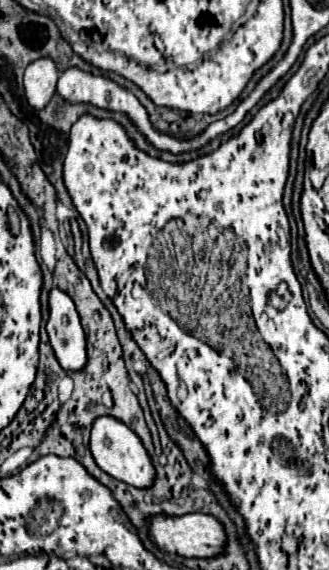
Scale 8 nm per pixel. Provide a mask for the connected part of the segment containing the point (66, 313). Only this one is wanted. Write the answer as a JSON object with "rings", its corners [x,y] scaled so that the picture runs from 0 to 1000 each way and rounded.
{"rings":[[[161,505],[149,516],[143,582],[191,649],[228,653],[264,642],[264,593],[228,530],[179,505]]]}

